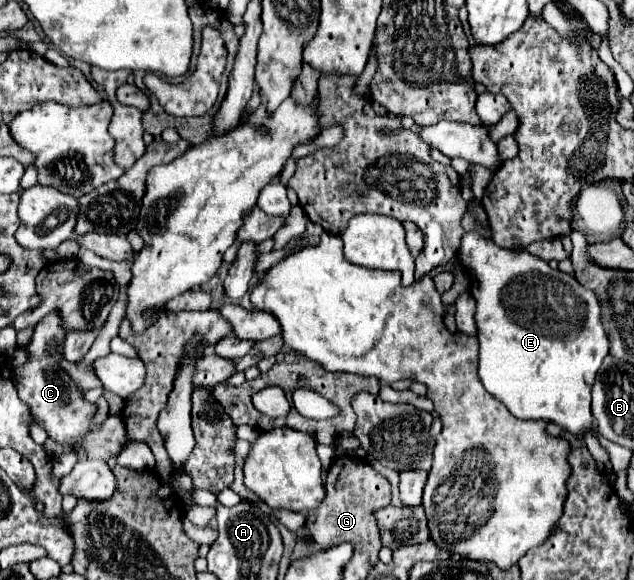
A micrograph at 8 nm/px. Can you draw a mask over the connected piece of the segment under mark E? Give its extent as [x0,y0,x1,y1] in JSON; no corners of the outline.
[458,198,608,434]

